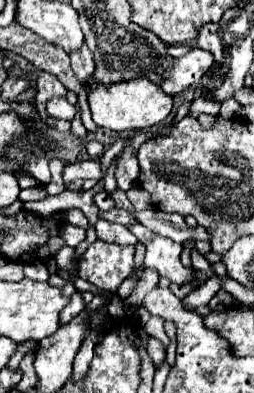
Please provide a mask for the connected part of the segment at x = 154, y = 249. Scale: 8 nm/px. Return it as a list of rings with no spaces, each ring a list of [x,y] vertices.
[[[141,223],[127,225],[127,229],[147,249],[145,267],[155,267],[161,277],[167,277],[167,279],[171,279],[171,283],[177,283],[177,285],[183,285],[183,283],[193,279],[193,269],[183,267],[181,261],[179,261],[179,255],[181,255],[181,245],[179,243],[149,231]]]

